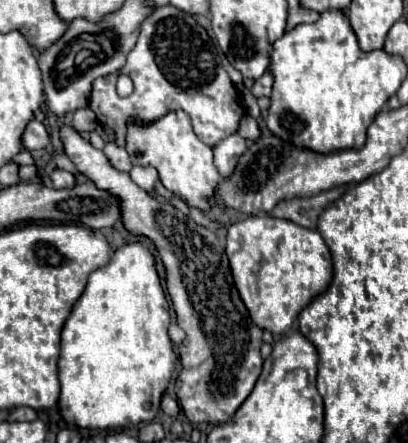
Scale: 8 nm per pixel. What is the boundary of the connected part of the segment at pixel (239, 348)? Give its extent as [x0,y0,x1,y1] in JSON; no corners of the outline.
[59,124,263,424]

